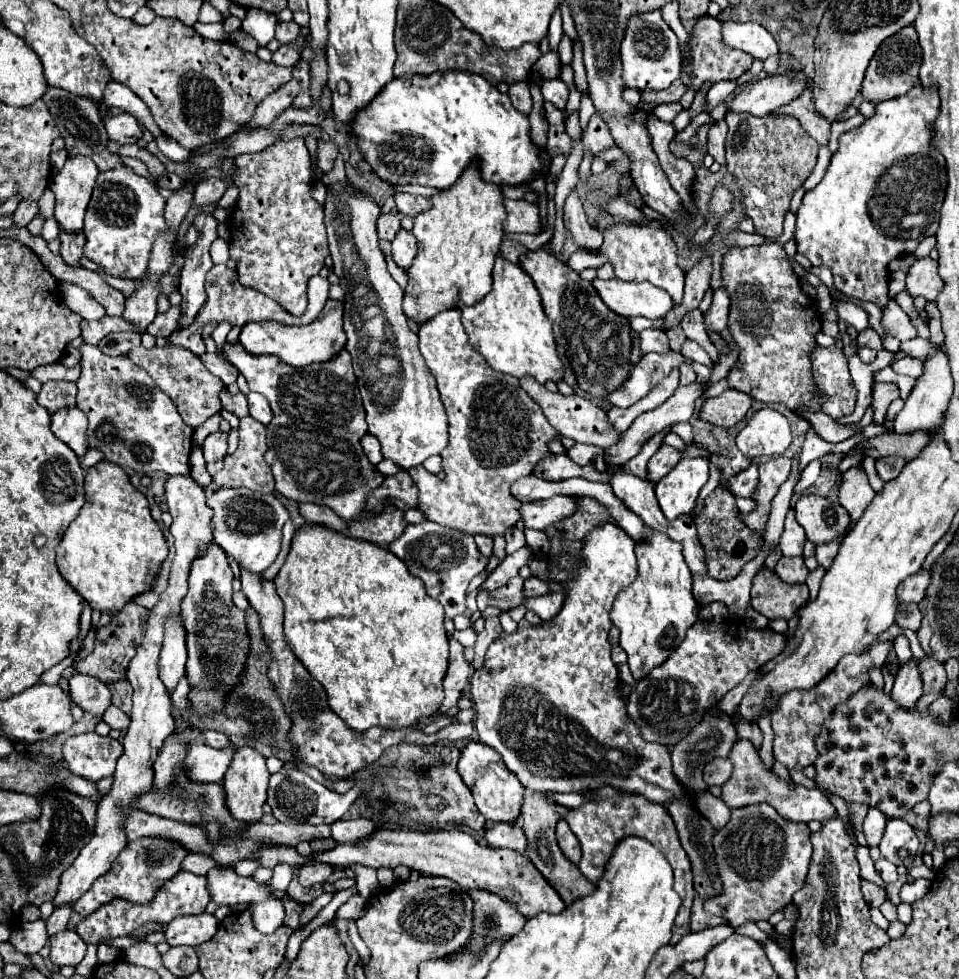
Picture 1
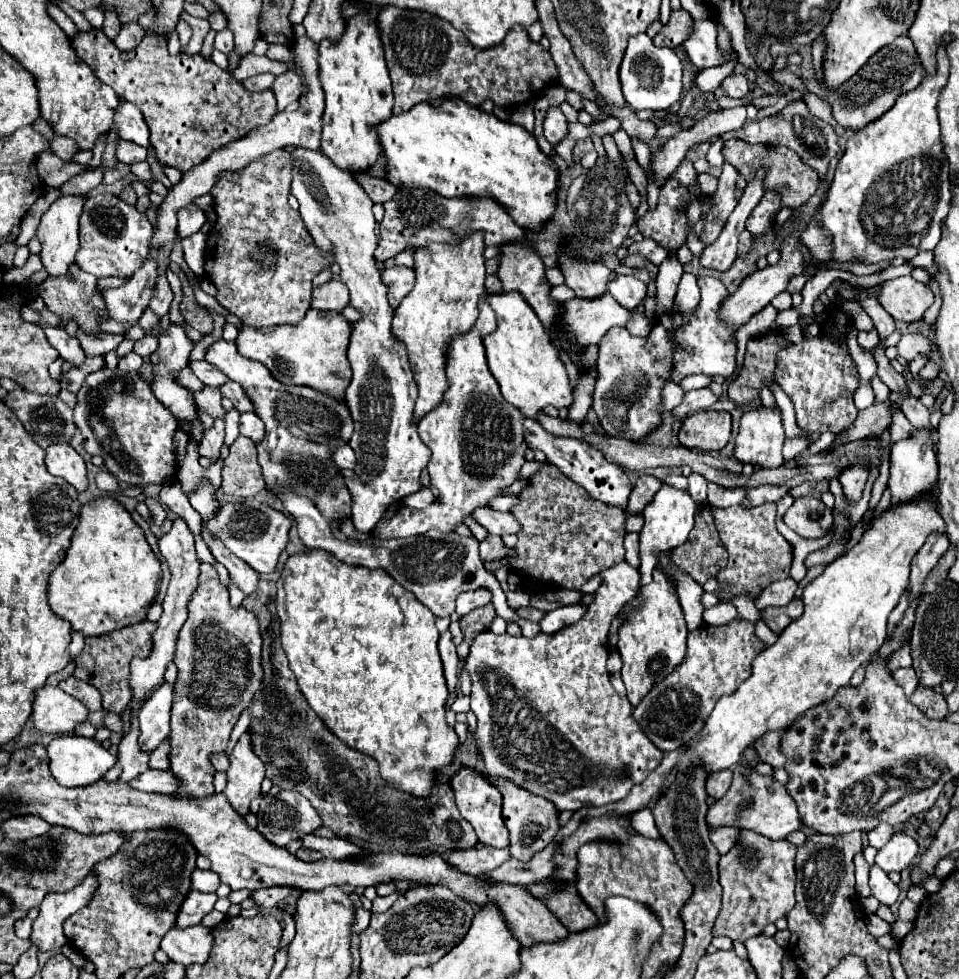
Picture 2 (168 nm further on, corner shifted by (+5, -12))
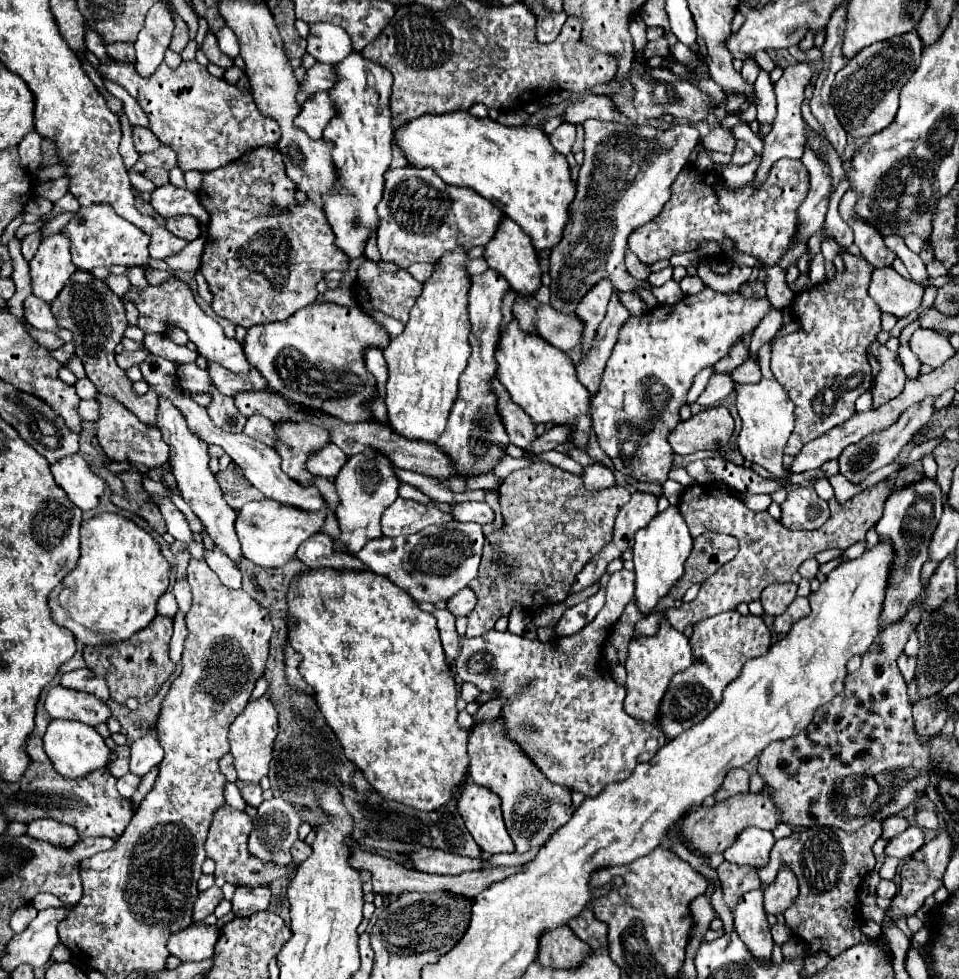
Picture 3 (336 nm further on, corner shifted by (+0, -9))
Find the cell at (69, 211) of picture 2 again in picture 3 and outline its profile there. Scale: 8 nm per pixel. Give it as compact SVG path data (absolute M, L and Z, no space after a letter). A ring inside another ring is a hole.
M53 234L41 240L39 250L29 262L31 276L31 294L51 304L61 288L67 284L71 274L77 270L71 262L69 240L63 234Z

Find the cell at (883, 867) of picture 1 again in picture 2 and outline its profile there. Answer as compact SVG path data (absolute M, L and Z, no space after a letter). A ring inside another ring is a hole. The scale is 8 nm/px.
M876 865L870 869L870 889L872 889L872 895L880 903L894 905L898 899L898 885L892 883L890 877L882 869L878 869Z

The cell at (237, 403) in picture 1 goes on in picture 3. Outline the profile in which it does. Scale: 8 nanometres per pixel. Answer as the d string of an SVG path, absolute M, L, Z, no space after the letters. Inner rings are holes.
M195 362L191 364L179 364L179 384L183 384L183 390L187 392L207 392L209 390L209 374L201 370Z

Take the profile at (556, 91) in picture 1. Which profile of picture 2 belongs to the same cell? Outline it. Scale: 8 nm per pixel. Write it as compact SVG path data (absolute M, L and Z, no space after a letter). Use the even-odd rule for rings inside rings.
M550 107L546 113L546 121L544 121L544 137L556 145L568 131L568 121L564 117L564 113L560 111L560 107Z

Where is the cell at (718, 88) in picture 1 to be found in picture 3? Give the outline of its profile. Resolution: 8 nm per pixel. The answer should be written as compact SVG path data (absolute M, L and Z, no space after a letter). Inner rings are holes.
M745 60L743 62L743 68L741 68L741 76L747 80L747 82L755 82L757 80L757 74L759 74L759 66L755 64L755 62L751 62L751 60Z

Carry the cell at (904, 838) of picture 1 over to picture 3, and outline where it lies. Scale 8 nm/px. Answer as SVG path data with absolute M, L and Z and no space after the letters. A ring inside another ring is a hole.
M909 826L905 832L901 832L899 836L895 836L889 842L889 846L885 848L885 854L903 860L903 858L915 854L923 844L925 844L923 830L919 826Z

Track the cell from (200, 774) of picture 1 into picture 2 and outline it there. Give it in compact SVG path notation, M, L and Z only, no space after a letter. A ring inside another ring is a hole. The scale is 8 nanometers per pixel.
M148 769L138 779L130 781L130 787L138 789L138 791L146 791L146 793L176 795L176 791L180 789L180 783L178 783L176 775L172 775L170 769L166 769L166 771L162 771L162 769Z

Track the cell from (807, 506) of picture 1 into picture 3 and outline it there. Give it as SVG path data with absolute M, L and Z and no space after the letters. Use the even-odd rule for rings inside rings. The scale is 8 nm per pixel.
M797 486L793 490L787 492L785 502L781 504L781 524L789 530L817 530L819 526L823 526L829 518L829 506L825 500L821 500L813 486Z

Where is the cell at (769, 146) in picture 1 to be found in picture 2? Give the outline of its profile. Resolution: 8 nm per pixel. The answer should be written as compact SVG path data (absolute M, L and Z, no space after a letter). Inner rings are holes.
M730 139L724 143L724 149L722 149L722 155L724 155L724 161L734 165L736 171L746 179L754 179L758 167L766 169L766 175L764 175L764 191L776 191L780 197L782 197L782 205L786 207L800 207L802 203L806 203L818 189L818 175L814 175L814 169L812 167L806 167L806 163L802 163L802 159L798 159L798 155L794 155L794 151L790 151L788 147L782 147L782 145L750 145L742 139Z

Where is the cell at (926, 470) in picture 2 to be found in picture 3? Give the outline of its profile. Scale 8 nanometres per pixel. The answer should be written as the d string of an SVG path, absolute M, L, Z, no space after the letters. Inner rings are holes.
M923 478L921 482L897 490L885 502L885 512L875 524L875 532L881 540L889 540L891 548L895 550L895 564L891 566L891 576L887 578L887 598L883 602L883 616L881 616L881 630L899 622L909 608L917 604L921 596L923 582L921 582L921 568L929 560L929 542L939 524L943 512L943 496L941 488L935 480Z

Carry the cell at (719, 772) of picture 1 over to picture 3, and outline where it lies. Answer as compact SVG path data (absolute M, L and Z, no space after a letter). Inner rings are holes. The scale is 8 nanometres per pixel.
M733 768L725 780L723 780L723 786L719 788L719 792L715 794L715 800L717 802L723 802L735 794L741 794L741 792L747 792L749 790L749 774L743 770L743 768Z

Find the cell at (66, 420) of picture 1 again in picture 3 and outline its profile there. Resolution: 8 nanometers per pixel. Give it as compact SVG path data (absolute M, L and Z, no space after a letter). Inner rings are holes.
M65 456L59 464L51 466L51 474L55 482L67 492L69 500L83 512L97 508L99 498L105 490L105 482L91 472L83 456Z

